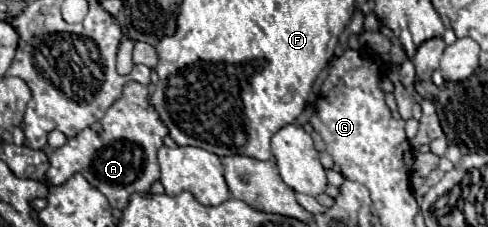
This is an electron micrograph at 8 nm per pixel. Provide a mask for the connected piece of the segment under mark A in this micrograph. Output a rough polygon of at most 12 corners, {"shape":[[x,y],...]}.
{"shape":[[137,81],[53,151],[55,185],[79,171],[125,209],[159,179],[169,129]]}

